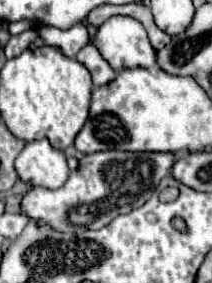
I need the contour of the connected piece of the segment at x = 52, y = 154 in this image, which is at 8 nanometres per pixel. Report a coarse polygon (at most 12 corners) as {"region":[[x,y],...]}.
{"region":[[48,138],[16,158],[22,182],[60,188],[68,178],[62,150]]}

